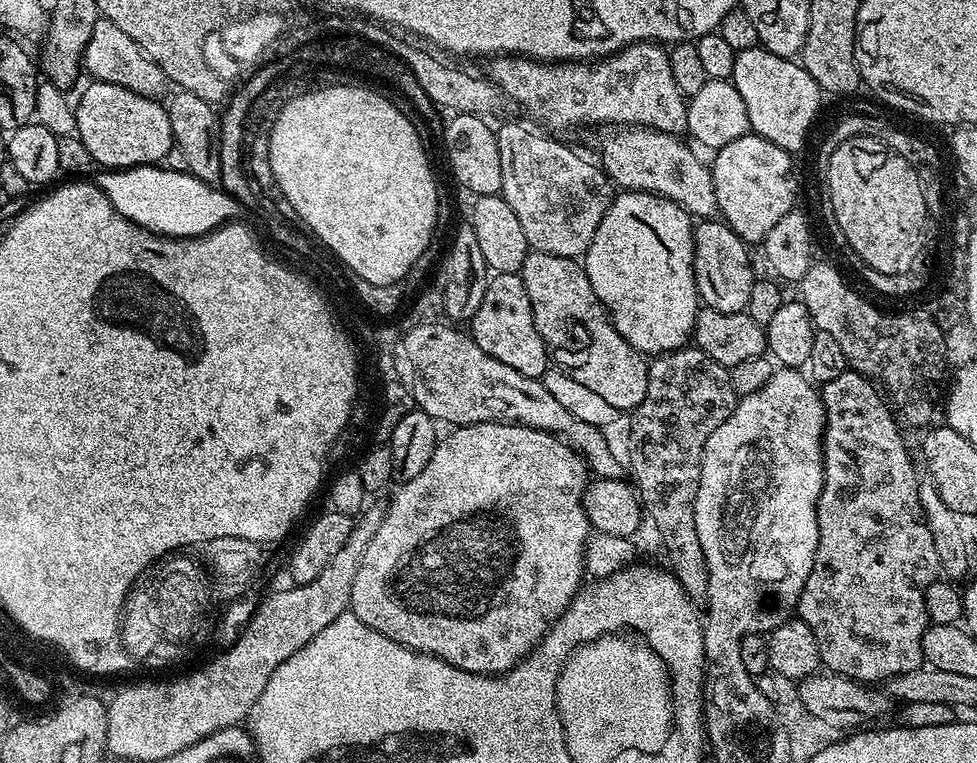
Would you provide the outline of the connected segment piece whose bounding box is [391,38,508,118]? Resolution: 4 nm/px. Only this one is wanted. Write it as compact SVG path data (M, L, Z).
M396 38L392 42L393 55L398 57L407 66L418 84L425 90L432 103L441 109L448 108L450 112L470 113L475 116L489 117L500 111L504 104L507 105L507 97L491 80L482 77L476 78L458 68L444 66L430 53L412 46L408 41Z

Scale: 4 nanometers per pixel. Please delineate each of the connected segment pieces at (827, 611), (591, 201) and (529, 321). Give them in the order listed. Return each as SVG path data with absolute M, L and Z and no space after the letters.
M851 370L838 374L838 378L834 378L830 382L826 382L820 389L820 400L824 404L824 485L822 486L822 494L818 498L818 506L816 507L816 517L818 518L818 550L814 554L814 566L810 570L810 578L806 578L806 586L800 595L800 601L796 603L796 612L798 619L806 622L806 626L810 626L810 630L814 630L814 638L818 638L818 650L820 651L821 665L829 673L836 673L837 676L844 676L846 679L859 682L887 682L890 677L898 674L910 674L910 670L918 670L925 663L924 651L922 650L922 638L924 631L927 630L930 623L926 614L926 586L930 586L930 582L934 582L941 575L938 553L934 548L934 538L931 537L930 528L927 522L924 521L923 508L919 502L919 486L921 477L916 477L916 468L912 465L912 456L908 453L908 448L904 445L904 436L900 433L901 425L898 423L897 417L894 415L893 409L890 407L889 401L882 395L881 389L869 377L863 376L860 372Z
M504 124L495 129L498 154L502 154L500 195L510 202L510 210L514 210L526 233L529 249L555 256L583 257L590 242L594 242L594 234L598 234L598 222L602 222L612 204L614 184L603 168L583 160L560 141L563 139L532 128Z
M497 272L489 279L482 306L478 306L478 310L472 315L470 335L474 342L478 342L478 346L482 346L482 350L486 350L486 354L490 354L490 358L498 358L498 362L514 366L518 374L540 378L550 367L548 347L544 345L534 326L530 294L526 294L526 286L515 272Z

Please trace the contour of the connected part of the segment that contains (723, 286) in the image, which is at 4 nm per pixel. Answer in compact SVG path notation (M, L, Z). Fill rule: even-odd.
M708 218L695 225L694 274L699 299L714 310L743 312L750 302L750 290L754 290L757 273L752 273L752 260L748 257L749 245L734 230L716 218Z

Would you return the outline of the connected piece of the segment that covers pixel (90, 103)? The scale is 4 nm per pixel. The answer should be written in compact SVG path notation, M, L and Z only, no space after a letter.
M89 83L89 88L75 101L76 135L86 142L93 161L105 169L136 168L159 165L174 147L168 109L159 99L134 94L122 86Z

